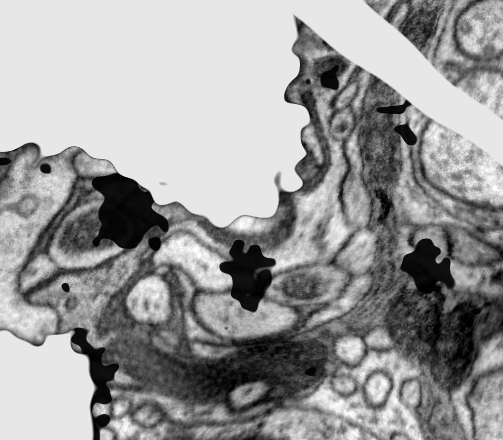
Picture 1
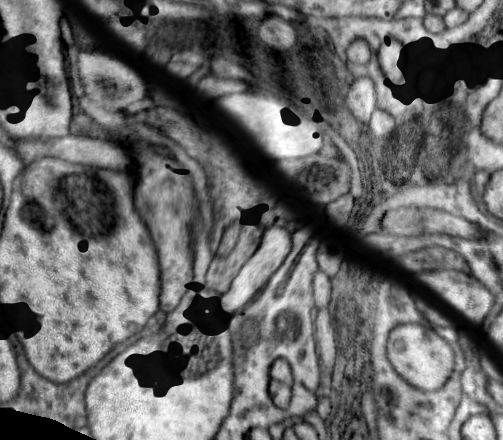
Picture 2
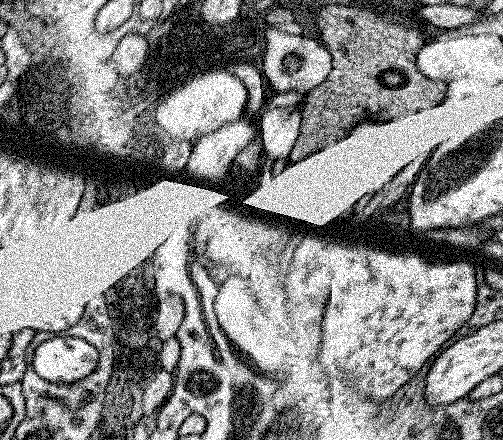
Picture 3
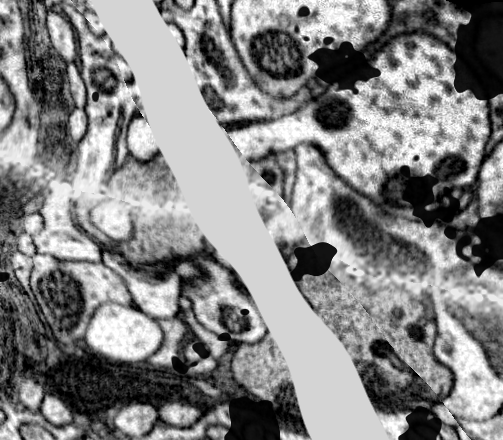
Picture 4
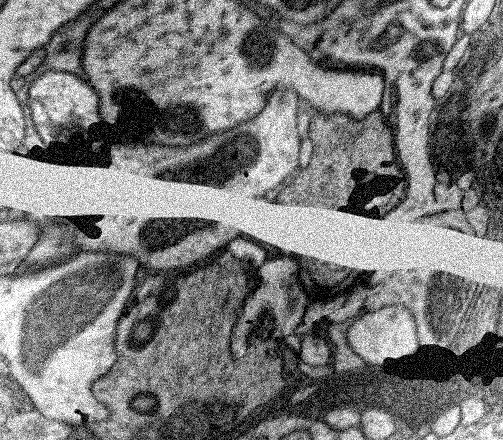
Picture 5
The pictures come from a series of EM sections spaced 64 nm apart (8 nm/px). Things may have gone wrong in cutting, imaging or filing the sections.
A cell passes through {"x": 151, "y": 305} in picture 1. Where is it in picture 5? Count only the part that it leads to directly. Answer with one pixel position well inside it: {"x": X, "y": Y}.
{"x": 268, "y": 322}

